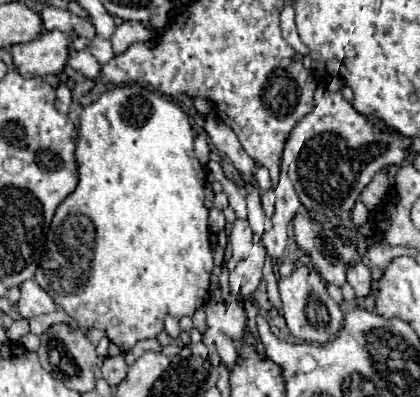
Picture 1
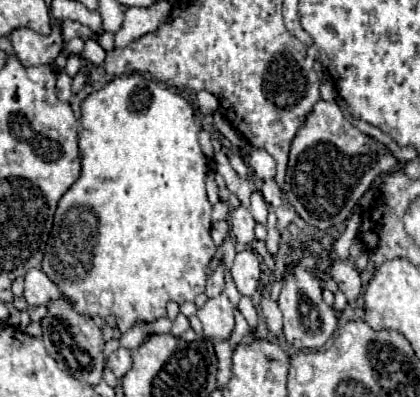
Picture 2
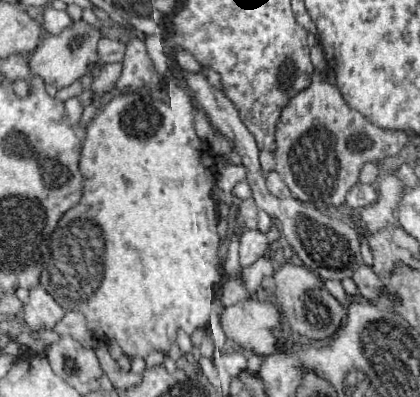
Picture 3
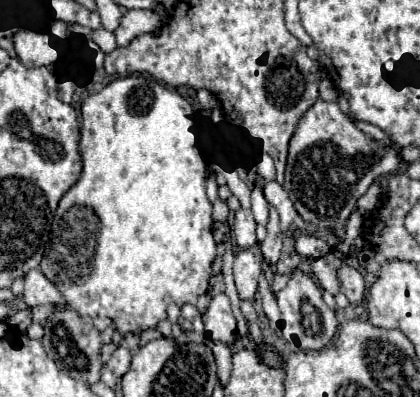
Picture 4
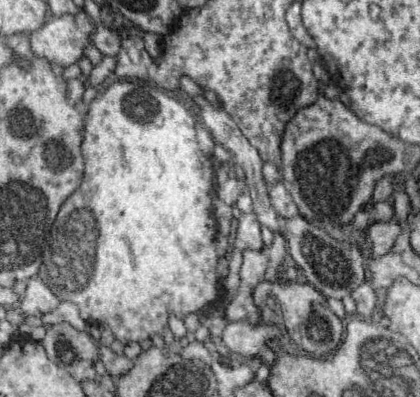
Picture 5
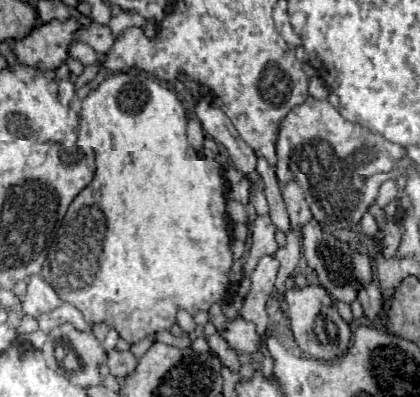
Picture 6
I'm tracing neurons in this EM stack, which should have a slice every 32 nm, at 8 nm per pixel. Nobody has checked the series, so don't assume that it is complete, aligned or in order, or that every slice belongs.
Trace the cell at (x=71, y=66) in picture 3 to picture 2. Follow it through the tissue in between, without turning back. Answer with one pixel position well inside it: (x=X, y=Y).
(x=34, y=50)

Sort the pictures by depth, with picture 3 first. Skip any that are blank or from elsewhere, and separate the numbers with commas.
3, 5, 6, 1, 4, 2

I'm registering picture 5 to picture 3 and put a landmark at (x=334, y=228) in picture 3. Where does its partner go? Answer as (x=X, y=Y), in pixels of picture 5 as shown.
(x=340, y=247)

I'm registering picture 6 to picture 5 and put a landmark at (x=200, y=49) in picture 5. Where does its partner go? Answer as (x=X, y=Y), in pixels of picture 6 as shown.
(x=195, y=37)

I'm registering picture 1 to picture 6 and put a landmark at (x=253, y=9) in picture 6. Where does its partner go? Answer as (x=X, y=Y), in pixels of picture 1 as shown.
(x=261, y=16)

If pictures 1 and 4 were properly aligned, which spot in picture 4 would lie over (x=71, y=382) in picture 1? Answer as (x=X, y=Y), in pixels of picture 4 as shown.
(x=75, y=373)

